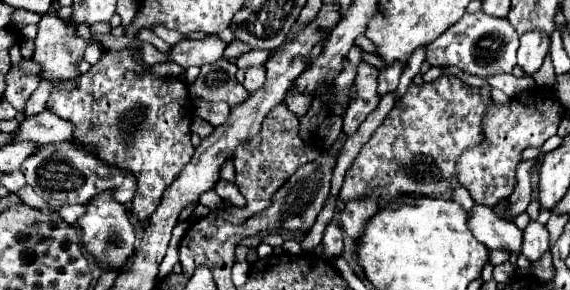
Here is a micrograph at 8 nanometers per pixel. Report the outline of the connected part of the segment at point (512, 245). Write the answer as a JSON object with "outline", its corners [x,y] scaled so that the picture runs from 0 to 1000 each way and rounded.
{"outline":[[[832,710],[821,745],[828,807],[835,828],[846,828],[856,862],[888,862],[891,876],[916,869],[919,800],[902,766],[870,745],[856,710]]]}

